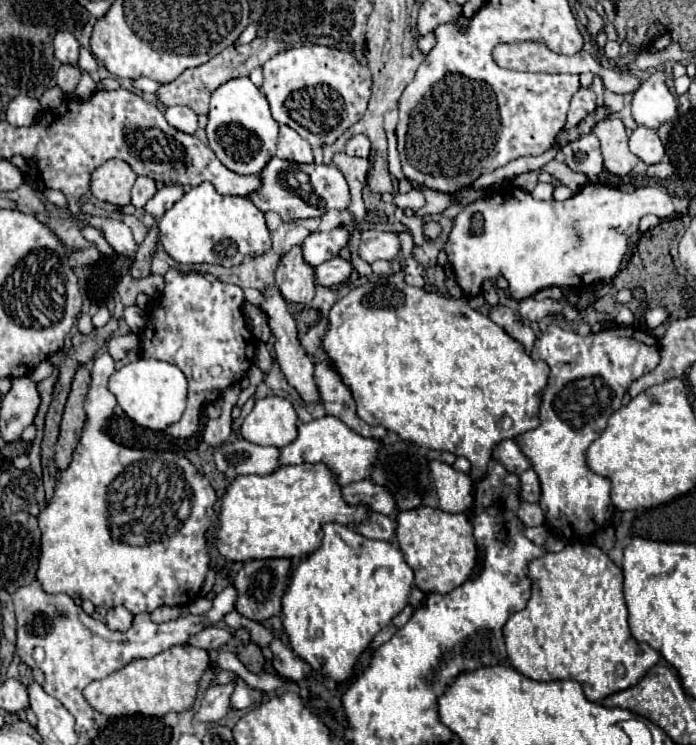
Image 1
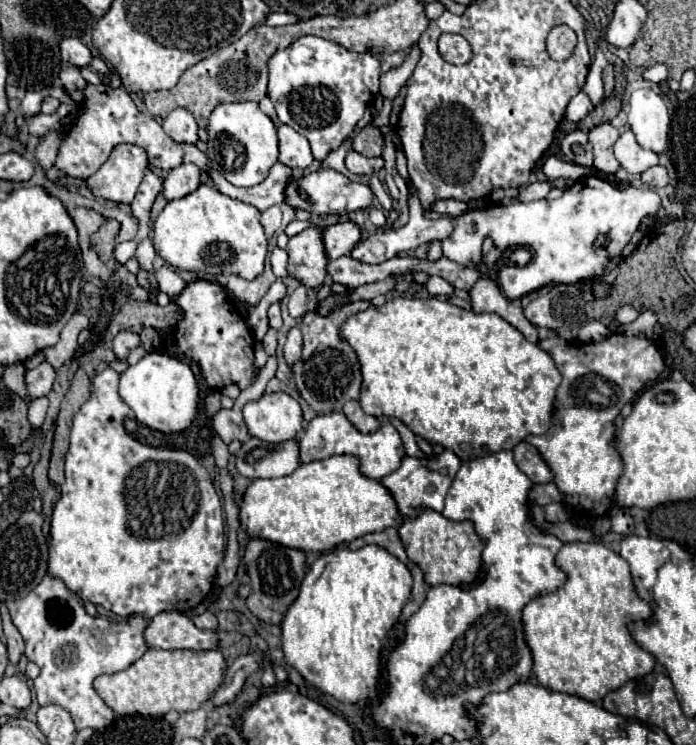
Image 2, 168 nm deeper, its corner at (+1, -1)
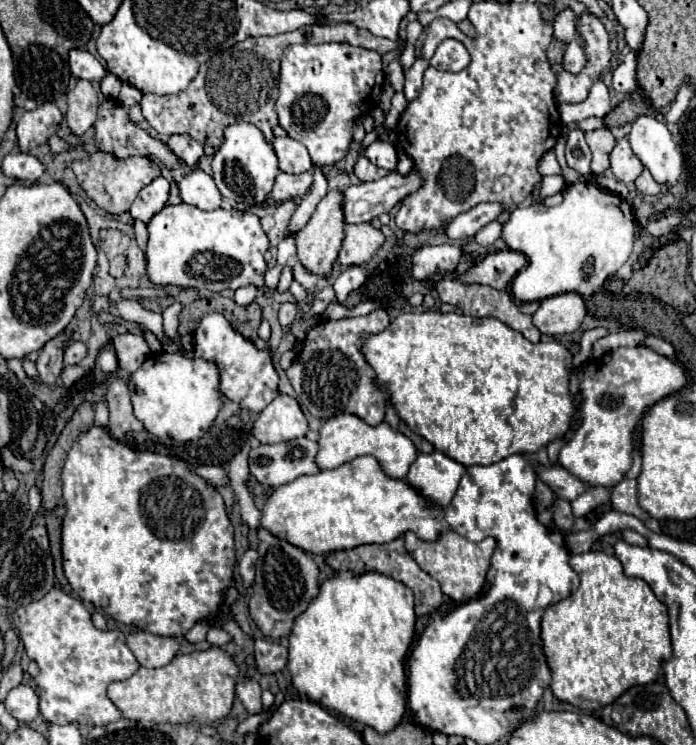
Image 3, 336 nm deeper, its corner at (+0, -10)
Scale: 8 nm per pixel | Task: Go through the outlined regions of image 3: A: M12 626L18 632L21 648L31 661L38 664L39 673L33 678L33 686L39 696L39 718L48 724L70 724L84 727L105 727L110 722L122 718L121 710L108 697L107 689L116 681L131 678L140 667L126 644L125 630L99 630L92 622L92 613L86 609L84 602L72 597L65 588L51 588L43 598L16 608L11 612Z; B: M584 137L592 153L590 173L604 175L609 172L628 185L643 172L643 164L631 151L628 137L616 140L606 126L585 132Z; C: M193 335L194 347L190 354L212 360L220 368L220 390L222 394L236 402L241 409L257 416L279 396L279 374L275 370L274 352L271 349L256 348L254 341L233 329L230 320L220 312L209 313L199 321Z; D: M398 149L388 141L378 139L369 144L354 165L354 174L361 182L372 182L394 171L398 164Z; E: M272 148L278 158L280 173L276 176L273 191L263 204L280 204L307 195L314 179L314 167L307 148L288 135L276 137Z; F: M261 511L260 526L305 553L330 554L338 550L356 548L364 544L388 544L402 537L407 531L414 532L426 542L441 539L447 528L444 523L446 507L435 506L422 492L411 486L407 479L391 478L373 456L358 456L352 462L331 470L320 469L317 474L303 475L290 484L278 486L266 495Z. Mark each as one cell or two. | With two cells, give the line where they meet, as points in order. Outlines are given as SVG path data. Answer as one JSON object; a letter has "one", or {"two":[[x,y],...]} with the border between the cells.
{"A":"one","B":{"two":[[616,140],[608,154],[609,171]]},"C":"one","D":{"two":[[363,155],[381,168],[388,170]]},"E":{"two":[[311,171],[302,171],[300,173],[280,172]]},"F":"one"}

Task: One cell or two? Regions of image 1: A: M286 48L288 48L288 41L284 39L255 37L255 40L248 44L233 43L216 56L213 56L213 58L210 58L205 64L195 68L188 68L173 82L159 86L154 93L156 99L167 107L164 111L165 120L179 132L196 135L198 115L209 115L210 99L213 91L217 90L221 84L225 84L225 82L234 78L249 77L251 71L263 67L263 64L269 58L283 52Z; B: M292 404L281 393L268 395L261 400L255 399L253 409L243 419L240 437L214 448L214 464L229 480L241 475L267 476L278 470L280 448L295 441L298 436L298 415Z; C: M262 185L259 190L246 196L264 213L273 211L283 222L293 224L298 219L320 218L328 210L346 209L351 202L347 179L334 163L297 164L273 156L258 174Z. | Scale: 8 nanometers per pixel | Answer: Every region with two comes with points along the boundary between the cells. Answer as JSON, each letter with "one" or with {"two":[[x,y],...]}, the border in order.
{"A":{"two":[[167,107],[177,104],[186,105],[198,114]]},"B":{"two":[[240,437],[242,436],[260,445],[274,445],[279,449]]},"C":"one"}

